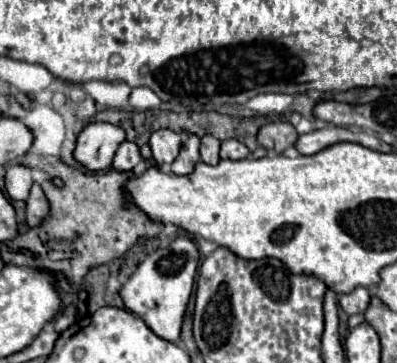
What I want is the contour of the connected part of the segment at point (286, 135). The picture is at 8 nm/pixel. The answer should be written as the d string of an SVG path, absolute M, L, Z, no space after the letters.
M269 123L269 125L263 125L259 129L259 135L257 135L257 141L267 147L269 151L275 151L275 153L283 153L289 145L293 145L297 141L297 131L291 123Z

